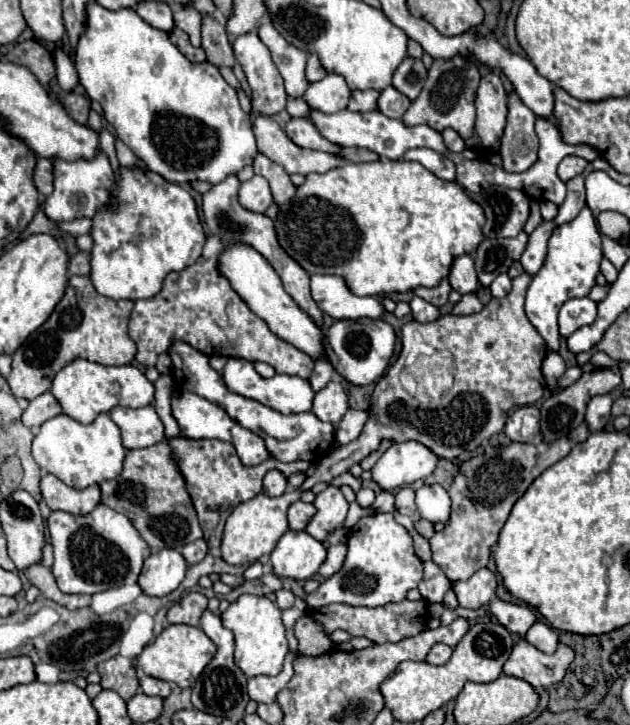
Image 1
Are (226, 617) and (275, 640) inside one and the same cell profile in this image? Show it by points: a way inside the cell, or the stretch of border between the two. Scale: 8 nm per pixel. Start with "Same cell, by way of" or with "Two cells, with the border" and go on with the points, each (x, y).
Same cell, by way of (250, 628)

